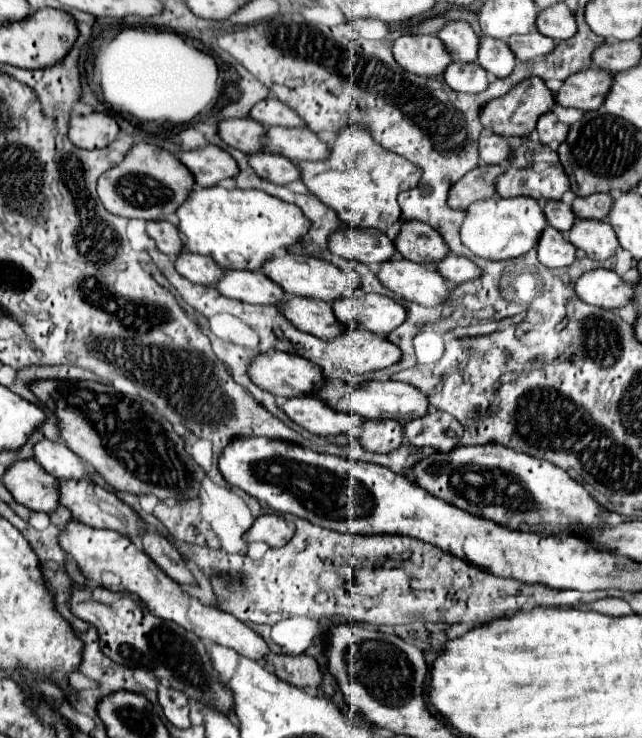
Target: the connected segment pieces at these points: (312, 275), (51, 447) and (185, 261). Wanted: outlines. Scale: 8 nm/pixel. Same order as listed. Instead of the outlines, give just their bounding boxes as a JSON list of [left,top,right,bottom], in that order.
[[261,253,359,303],[33,439,87,479],[175,251,223,285]]

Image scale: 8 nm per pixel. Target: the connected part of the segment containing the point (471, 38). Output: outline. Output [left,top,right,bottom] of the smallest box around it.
[437,21,479,61]

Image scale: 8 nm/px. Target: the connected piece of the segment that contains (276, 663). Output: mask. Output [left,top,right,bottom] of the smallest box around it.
[265,655,323,689]

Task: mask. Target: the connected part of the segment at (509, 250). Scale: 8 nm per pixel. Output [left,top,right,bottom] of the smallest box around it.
[461,197,547,261]

